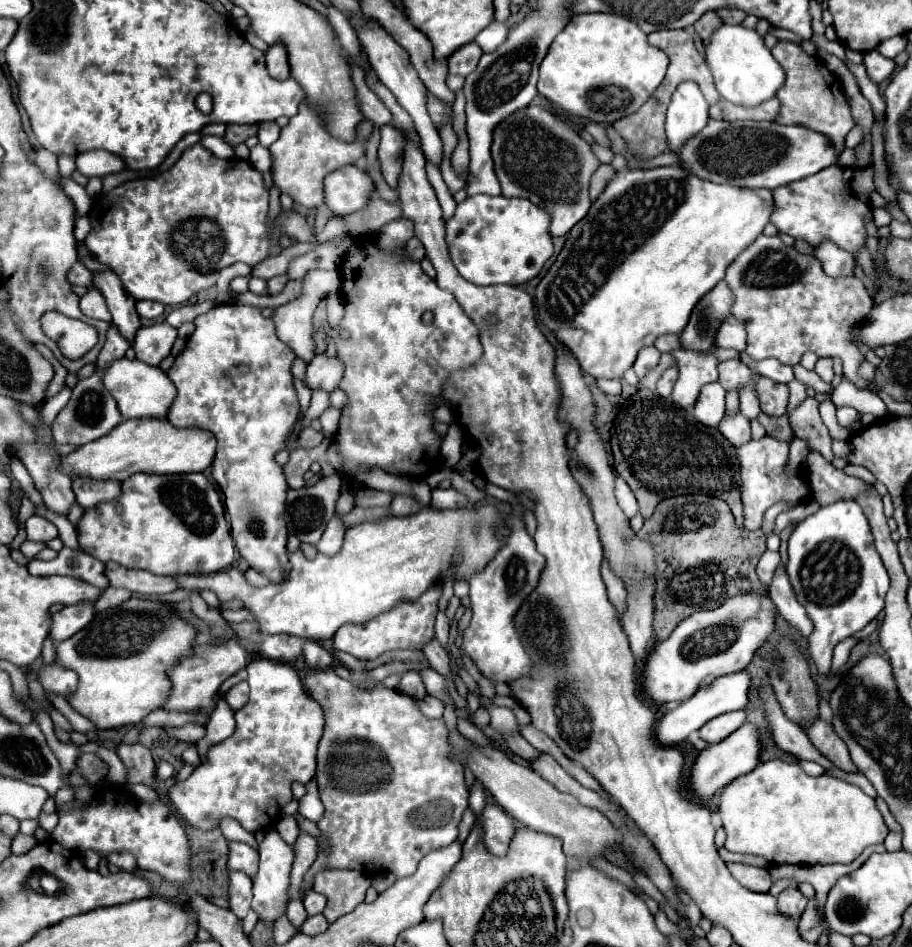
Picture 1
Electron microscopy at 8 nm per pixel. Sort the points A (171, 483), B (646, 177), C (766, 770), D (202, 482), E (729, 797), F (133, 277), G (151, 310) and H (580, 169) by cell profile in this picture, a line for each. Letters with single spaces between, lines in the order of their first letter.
A D
B
C E
F
G
H

